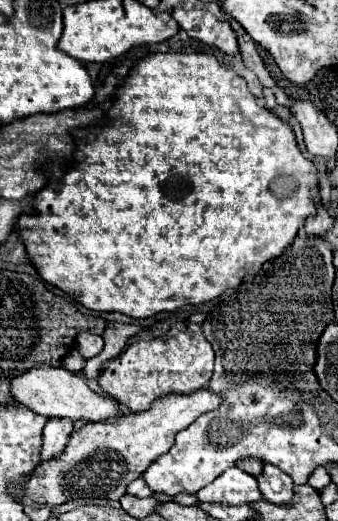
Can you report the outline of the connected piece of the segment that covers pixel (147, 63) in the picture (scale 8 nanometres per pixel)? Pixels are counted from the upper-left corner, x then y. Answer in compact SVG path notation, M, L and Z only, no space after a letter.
M152 53L142 57L130 71L128 79L122 83L118 99L106 117L106 125L92 125L72 131L76 139L74 159L78 163L66 169L60 179L50 179L46 187L34 195L32 207L36 209L36 215L22 215L16 223L16 229L22 235L26 251L40 277L74 297L86 309L120 311L128 317L146 319L160 311L176 311L188 303L198 305L216 299L226 289L238 287L246 275L258 273L266 261L280 257L294 241L306 217L318 213L318 171L316 165L300 153L292 127L268 107L260 105L258 99L250 93L244 77L236 75L232 69L222 67L210 53Z

